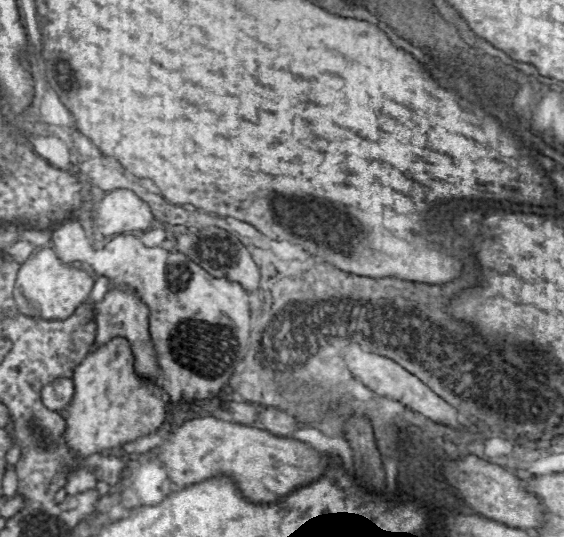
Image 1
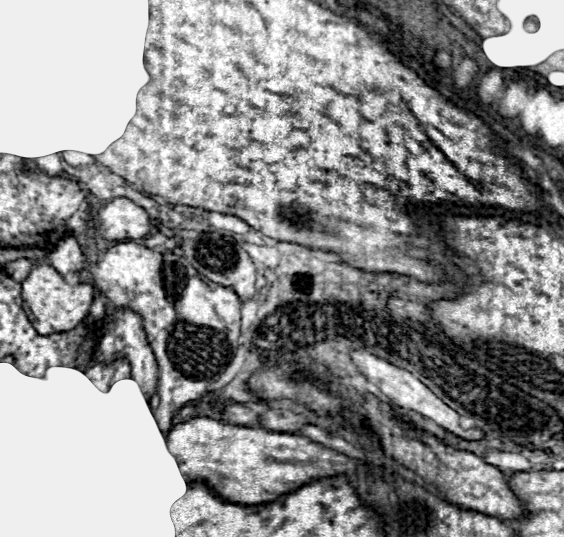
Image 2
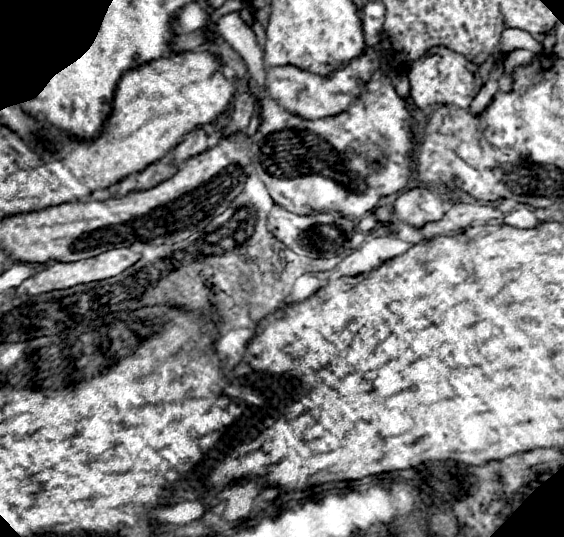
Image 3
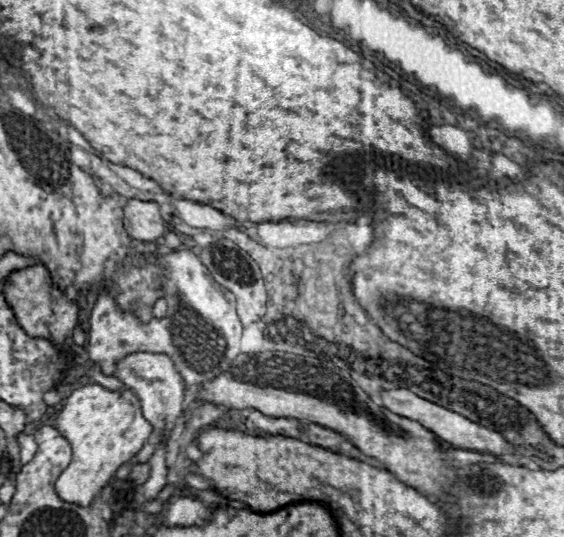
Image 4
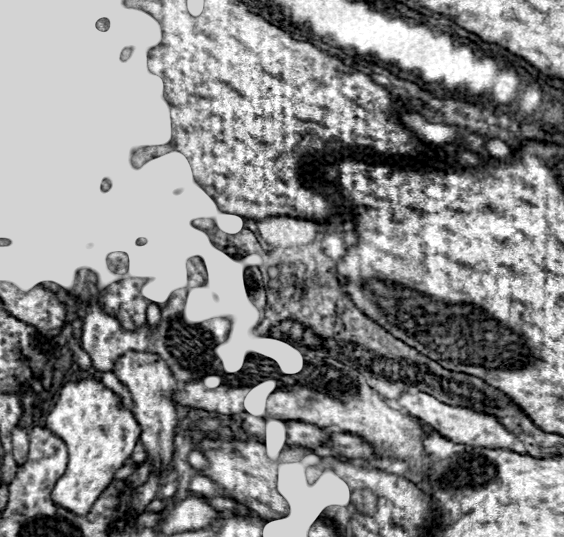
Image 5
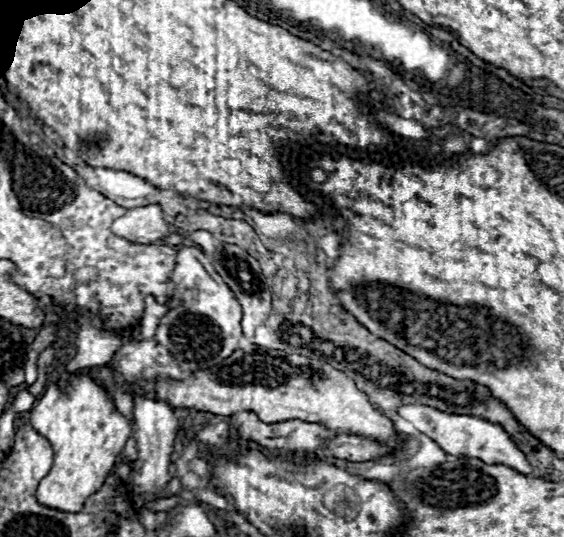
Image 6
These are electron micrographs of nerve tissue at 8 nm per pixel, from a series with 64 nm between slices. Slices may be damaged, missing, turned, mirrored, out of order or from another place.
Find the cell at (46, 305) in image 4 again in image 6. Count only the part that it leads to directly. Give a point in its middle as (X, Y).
(20, 307)

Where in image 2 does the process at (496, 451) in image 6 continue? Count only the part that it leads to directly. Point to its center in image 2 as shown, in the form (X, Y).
(405, 390)

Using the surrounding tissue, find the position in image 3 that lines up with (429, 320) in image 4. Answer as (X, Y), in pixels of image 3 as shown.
(141, 333)

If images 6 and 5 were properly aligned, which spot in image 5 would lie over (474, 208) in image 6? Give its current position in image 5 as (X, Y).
(481, 212)

